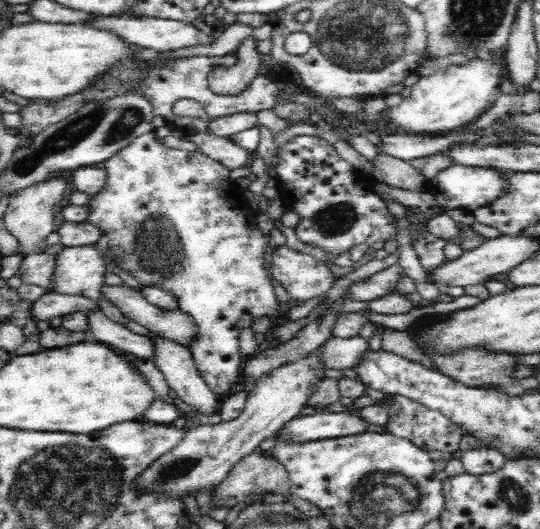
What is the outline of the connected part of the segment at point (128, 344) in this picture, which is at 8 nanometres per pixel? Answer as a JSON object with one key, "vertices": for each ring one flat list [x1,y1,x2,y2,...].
{"vertices":[[91,309,85,313,89,340,110,344,116,351,123,351,130,357,151,359,154,355,154,342,147,335,129,331,125,325,107,318,99,309]]}

